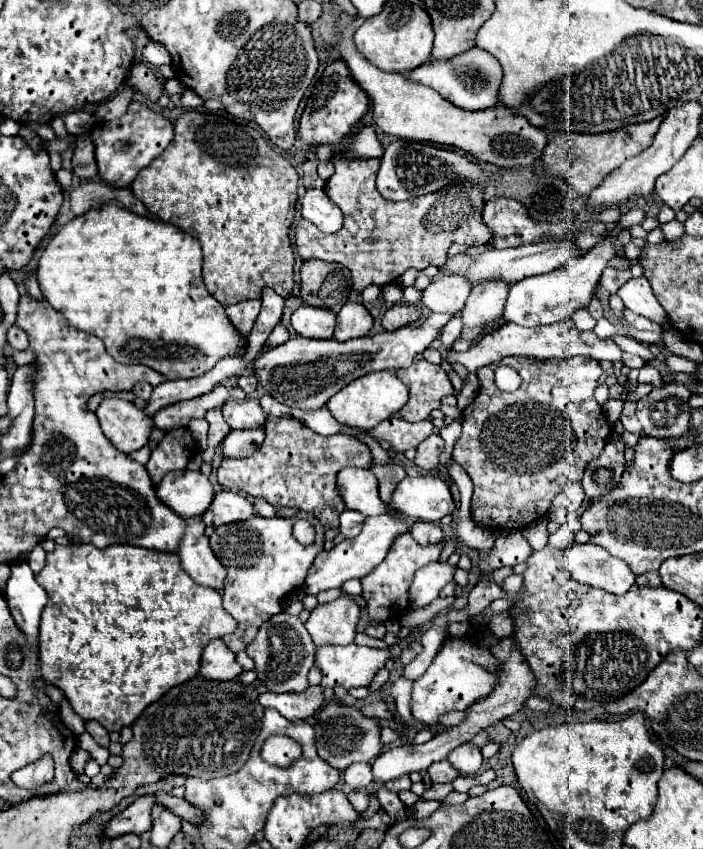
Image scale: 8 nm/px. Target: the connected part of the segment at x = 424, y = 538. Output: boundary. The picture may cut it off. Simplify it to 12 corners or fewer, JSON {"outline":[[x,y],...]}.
{"outline":[[416,522],[410,530],[420,546],[442,542],[440,524]]}

